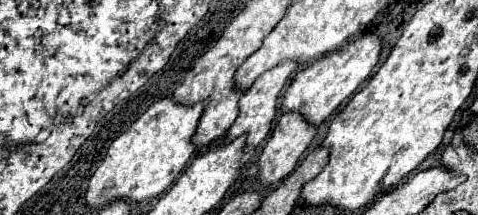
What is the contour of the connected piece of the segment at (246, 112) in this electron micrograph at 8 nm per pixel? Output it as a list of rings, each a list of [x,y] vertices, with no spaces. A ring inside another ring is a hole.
[[[285,60],[281,62],[279,66],[275,66],[273,70],[267,70],[265,74],[261,74],[261,78],[257,78],[257,82],[247,90],[247,94],[243,94],[241,102],[239,102],[239,116],[237,120],[233,122],[233,126],[229,128],[227,136],[225,136],[225,142],[231,142],[235,140],[237,136],[247,136],[247,146],[257,146],[263,138],[267,138],[267,134],[271,132],[271,126],[273,126],[273,120],[277,116],[277,100],[279,100],[279,94],[281,90],[285,88],[289,76],[297,70],[297,62],[295,60]]]

